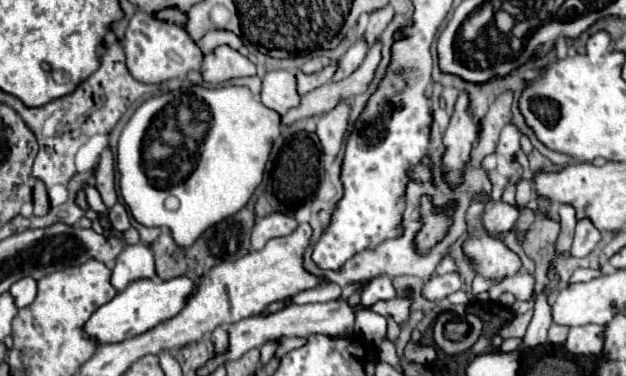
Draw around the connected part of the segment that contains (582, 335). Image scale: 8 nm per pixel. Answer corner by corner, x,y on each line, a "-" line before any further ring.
588,323
580,327
572,327
564,347
574,355
598,355
602,351
604,325

